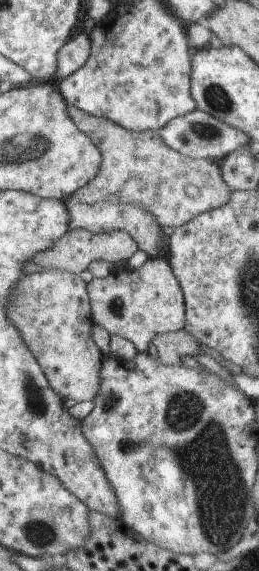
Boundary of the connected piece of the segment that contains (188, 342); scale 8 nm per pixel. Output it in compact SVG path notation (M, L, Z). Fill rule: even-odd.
M185 328L176 332L158 335L153 344L158 350L158 360L171 367L182 368L184 358L195 357L202 354L200 341Z

